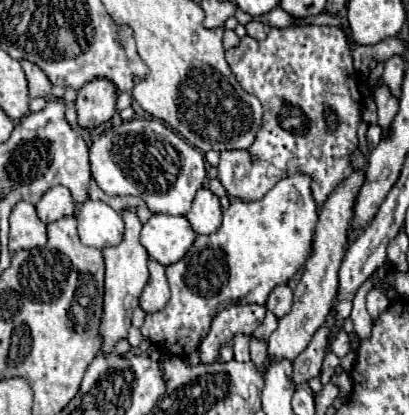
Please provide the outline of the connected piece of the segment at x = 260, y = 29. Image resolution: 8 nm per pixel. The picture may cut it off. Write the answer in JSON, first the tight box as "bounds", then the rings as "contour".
{"bounds":[246,20,270,40],"contour":[[[250,20],[250,22],[246,24],[246,30],[248,30],[248,36],[250,36],[250,38],[264,40],[264,38],[266,38],[266,34],[270,32],[270,26],[262,24],[260,20]]]}

